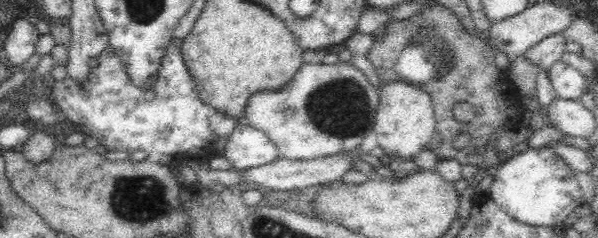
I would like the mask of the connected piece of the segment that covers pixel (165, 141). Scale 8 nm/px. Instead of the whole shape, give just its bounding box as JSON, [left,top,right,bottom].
[50,38,218,160]

